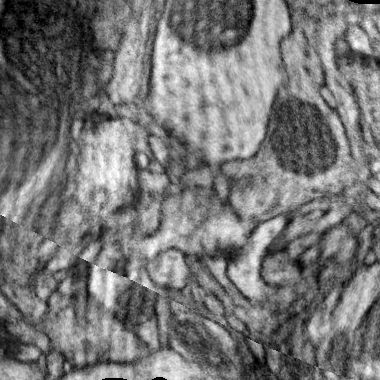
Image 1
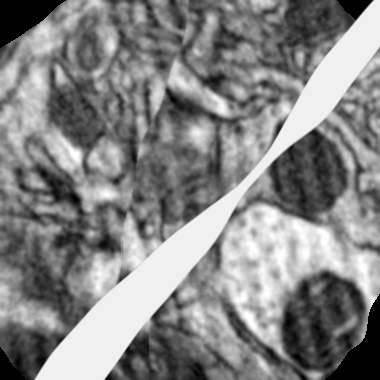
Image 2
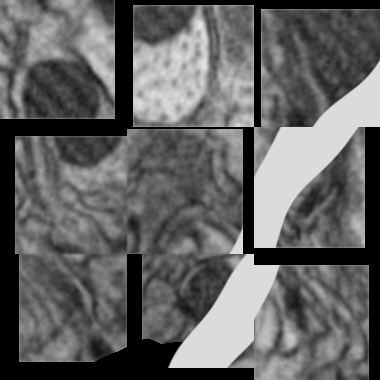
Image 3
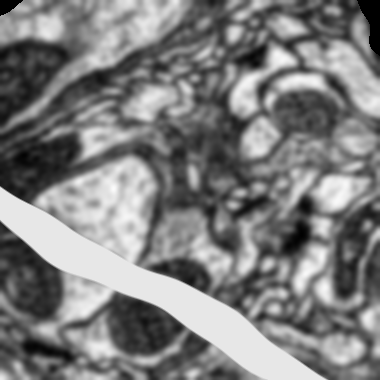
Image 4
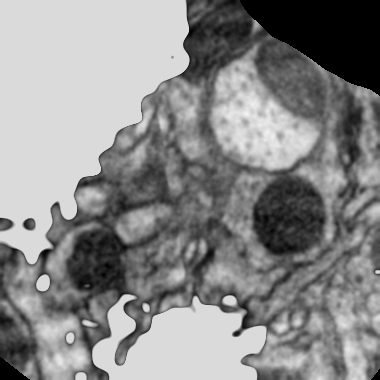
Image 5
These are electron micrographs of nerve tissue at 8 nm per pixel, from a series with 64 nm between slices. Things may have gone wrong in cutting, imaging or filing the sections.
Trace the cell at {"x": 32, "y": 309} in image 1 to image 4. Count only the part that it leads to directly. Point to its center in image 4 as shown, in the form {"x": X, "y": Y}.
{"x": 286, "y": 28}

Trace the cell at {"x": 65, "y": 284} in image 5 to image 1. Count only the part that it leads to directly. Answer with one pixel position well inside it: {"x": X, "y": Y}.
{"x": 131, "y": 297}

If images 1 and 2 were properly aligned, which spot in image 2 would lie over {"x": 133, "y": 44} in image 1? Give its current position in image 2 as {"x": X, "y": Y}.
{"x": 242, "y": 357}

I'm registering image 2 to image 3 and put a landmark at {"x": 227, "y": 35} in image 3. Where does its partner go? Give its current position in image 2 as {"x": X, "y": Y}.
{"x": 231, "y": 341}

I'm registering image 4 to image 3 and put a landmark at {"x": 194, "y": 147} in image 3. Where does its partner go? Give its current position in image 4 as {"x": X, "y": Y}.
{"x": 172, "y": 132}

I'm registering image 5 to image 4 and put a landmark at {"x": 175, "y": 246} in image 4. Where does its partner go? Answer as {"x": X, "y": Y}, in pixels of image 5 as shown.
{"x": 244, "y": 200}

